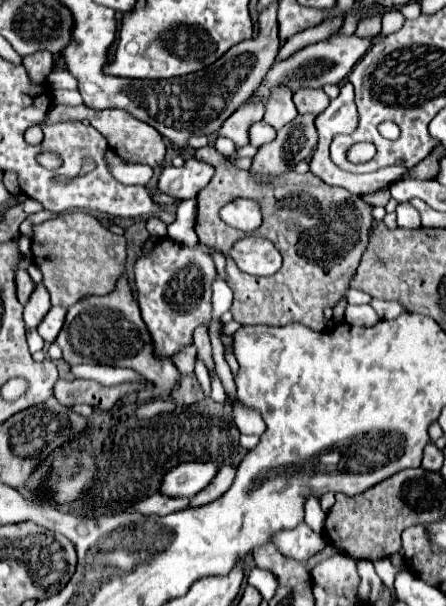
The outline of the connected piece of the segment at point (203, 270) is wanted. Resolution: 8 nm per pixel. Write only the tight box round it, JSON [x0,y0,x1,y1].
[135,238,221,358]

